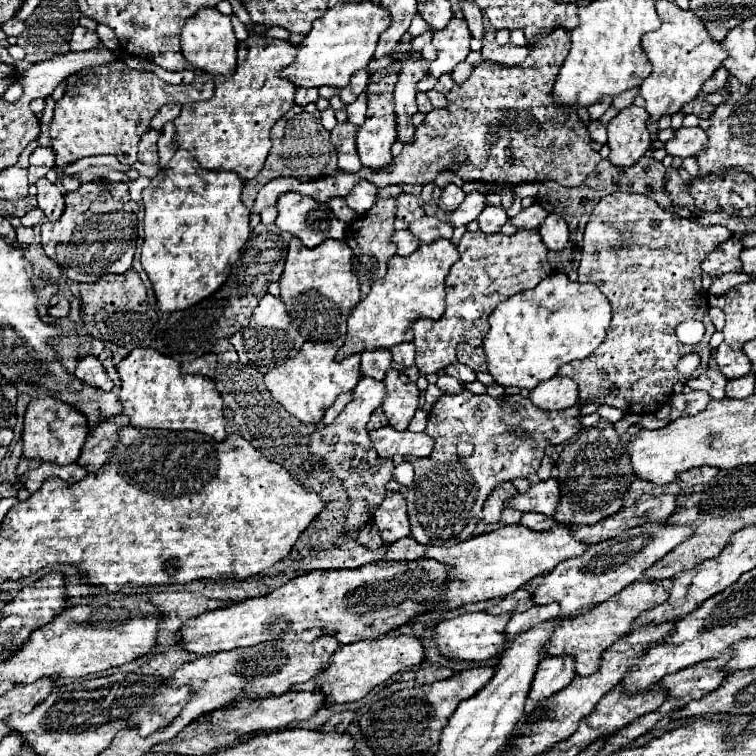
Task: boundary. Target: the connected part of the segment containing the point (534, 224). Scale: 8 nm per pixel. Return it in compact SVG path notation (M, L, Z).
M532 204L530 208L522 208L516 218L512 218L510 222L516 224L516 228L524 228L524 230L532 230L532 228L538 228L544 218L548 216L548 212L544 212L544 208L540 208L540 204Z

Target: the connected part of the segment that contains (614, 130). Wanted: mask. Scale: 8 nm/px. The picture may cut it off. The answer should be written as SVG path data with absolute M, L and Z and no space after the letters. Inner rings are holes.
M628 106L620 110L608 124L608 146L612 164L630 166L650 148L650 132L646 128L646 108Z

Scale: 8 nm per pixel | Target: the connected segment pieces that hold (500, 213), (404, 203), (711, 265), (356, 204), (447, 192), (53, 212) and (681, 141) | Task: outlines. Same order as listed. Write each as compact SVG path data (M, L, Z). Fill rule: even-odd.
M486 206L482 210L482 214L478 216L480 230L486 234L500 232L500 228L506 224L506 220L508 220L508 216L506 216L506 210L502 206Z
M400 194L398 196L398 218L406 220L408 224L414 220L422 220L426 216L424 208L418 204L418 198L412 194Z
M732 236L724 244L720 244L714 252L710 252L710 256L702 264L702 270L712 278L718 278L728 272L742 272L742 264L740 264L742 250L744 250L742 242Z
M360 180L360 184L356 184L352 192L348 192L346 202L358 214L368 212L376 202L376 190L378 188L374 184L368 184L368 180Z
M448 184L444 190L442 190L442 196L438 200L438 208L440 210L448 210L448 212L454 212L460 202L464 200L464 192L462 188L458 188L456 184Z
M46 178L36 180L36 188L38 188L38 208L44 212L44 216L50 222L56 222L66 208L60 188L56 184L48 182Z
M696 126L696 128L680 128L666 142L666 152L670 156L688 158L688 156L698 156L698 152L702 152L706 148L706 144L708 144L706 132L700 126Z

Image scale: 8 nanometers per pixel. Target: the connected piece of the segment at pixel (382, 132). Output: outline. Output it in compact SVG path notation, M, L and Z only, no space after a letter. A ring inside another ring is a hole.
M396 64L394 68L388 70L380 70L376 74L372 74L370 84L366 88L368 92L368 114L366 114L366 122L358 128L356 134L356 144L358 144L358 154L362 160L362 166L366 168L386 168L388 164L392 164L392 144L396 142L396 114L394 114L394 102L392 102L392 92L394 92L394 84L398 80L398 72L400 72L400 64Z

